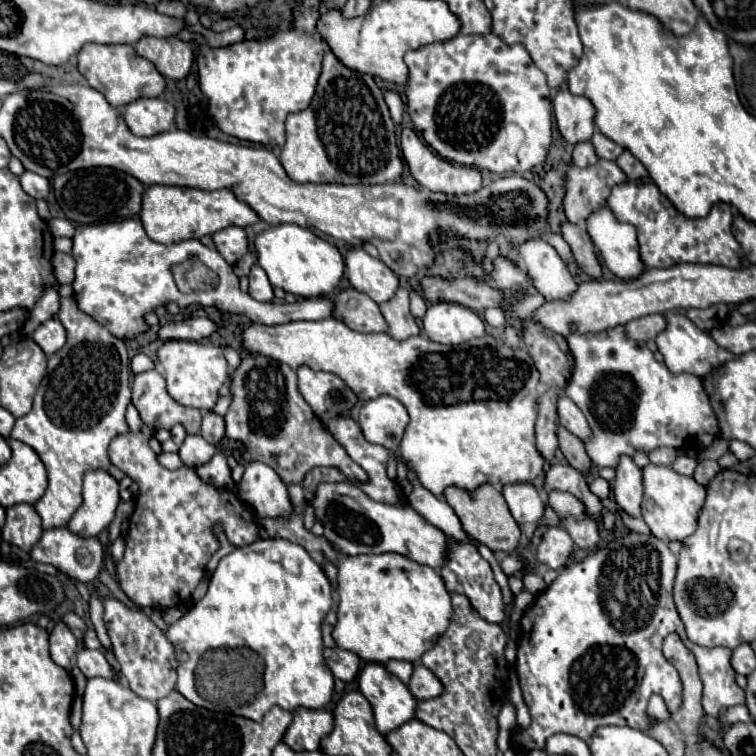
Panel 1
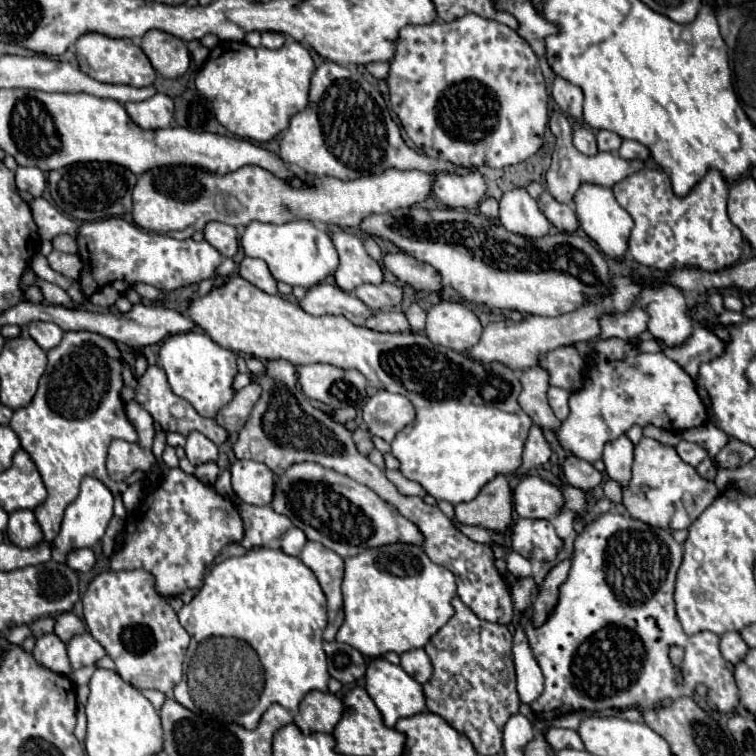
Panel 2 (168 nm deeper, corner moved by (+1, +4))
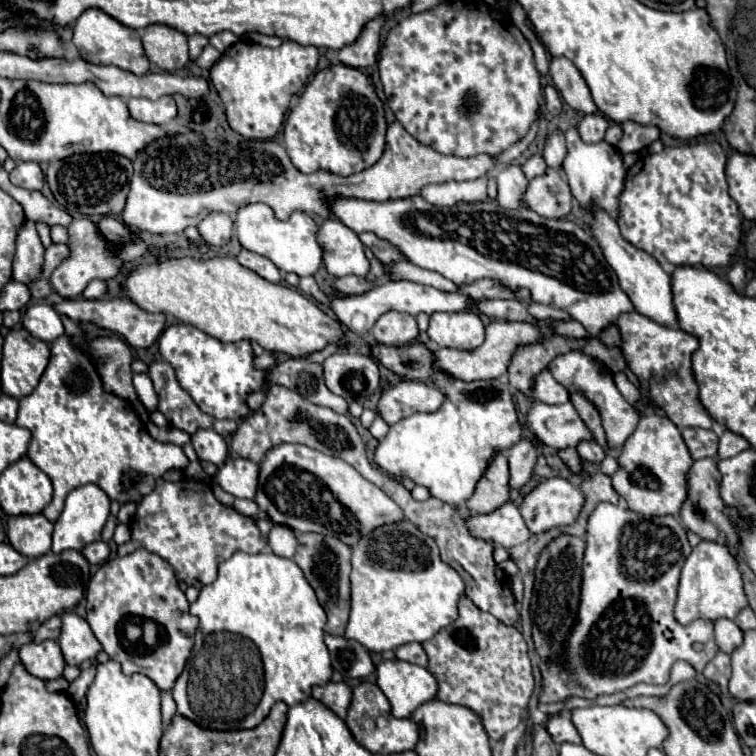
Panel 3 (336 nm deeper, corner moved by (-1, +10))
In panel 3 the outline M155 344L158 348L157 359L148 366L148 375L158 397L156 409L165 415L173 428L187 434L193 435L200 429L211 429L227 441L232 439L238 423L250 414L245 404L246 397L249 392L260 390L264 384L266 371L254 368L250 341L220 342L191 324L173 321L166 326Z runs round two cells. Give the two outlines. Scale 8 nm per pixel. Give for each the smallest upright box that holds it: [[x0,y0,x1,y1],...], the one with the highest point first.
[[155,322,266,421],[148,357,239,441]]

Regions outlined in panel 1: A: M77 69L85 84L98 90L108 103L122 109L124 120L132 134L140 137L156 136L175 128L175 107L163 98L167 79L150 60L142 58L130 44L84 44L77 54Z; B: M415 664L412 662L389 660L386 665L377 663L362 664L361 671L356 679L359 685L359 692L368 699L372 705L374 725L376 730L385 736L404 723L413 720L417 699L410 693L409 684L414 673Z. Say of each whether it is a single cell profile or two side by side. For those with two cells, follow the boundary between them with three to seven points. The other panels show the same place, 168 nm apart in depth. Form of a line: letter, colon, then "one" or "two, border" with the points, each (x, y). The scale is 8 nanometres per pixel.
A: two, border (161, 97), (140, 97), (129, 101), (121, 108)
B: two, border (385, 665), (392, 674), (406, 685)

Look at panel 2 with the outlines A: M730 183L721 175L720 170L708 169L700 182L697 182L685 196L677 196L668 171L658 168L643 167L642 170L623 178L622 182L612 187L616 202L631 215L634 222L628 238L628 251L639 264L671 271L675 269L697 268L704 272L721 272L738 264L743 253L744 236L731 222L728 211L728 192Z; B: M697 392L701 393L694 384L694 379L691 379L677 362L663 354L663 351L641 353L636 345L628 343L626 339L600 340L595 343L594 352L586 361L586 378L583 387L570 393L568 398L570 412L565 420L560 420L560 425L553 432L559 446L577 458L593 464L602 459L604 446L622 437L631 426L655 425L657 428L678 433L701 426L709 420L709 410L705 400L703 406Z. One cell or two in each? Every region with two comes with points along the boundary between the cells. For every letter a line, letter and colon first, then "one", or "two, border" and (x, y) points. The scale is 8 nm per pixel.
A: one
B: one

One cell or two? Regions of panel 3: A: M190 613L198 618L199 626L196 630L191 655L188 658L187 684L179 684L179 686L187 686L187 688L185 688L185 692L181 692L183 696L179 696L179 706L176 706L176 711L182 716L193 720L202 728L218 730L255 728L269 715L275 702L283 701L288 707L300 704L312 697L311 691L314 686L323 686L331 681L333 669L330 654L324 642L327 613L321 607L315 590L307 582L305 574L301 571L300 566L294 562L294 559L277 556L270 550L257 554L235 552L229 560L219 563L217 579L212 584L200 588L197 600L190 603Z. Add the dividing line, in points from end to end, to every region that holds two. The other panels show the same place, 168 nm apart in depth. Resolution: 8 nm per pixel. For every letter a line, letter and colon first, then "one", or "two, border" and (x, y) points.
A: one

